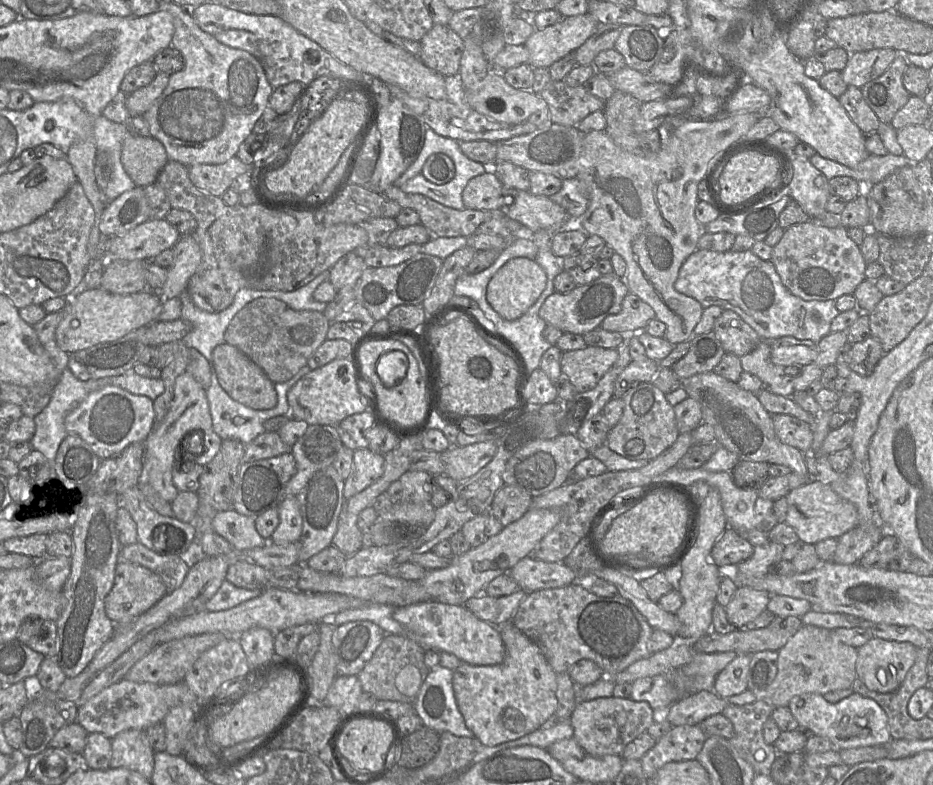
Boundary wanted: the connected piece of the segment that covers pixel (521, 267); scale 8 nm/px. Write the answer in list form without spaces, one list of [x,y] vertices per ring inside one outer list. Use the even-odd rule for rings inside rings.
[[[516,257],[507,261],[490,279],[486,288],[486,298],[502,318],[513,321],[529,310],[538,300],[546,285],[546,272],[536,259]]]

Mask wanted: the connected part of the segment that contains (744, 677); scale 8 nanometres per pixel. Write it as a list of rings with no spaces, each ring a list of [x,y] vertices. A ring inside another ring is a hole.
[[[738,654],[715,678],[713,691],[724,699],[748,689],[751,655]]]

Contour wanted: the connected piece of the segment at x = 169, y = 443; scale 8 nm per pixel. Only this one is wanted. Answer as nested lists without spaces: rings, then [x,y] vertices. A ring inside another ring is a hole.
[[[185,371],[175,380],[173,399],[166,416],[160,424],[154,426],[144,441],[143,480],[149,483],[167,502],[171,503],[179,492],[172,481],[172,468],[175,461],[181,460],[182,451],[189,445],[188,441],[193,440],[195,432],[210,430],[213,430],[213,424],[206,391],[191,374]]]

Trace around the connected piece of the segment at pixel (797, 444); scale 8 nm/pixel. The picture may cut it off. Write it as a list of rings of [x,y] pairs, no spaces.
[[[773,414],[774,429],[779,440],[802,452],[811,451],[814,434],[810,425],[788,414]]]

